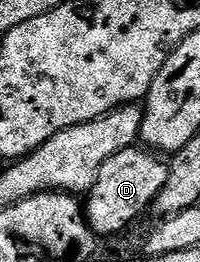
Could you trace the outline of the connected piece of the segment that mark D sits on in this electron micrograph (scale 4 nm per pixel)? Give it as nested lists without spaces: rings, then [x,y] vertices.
[[[137,145],[114,153],[114,157],[102,165],[98,181],[86,195],[86,218],[97,236],[116,235],[126,230],[144,210],[151,208],[168,176],[169,164],[160,159],[163,158],[159,154]]]

